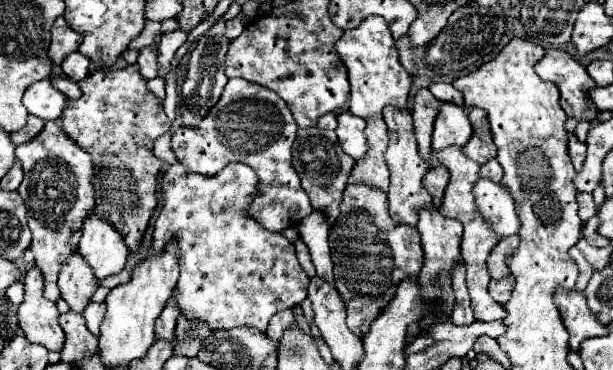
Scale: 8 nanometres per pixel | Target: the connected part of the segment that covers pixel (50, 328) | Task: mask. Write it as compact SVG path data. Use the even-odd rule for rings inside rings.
M37 268L25 274L25 300L19 306L17 318L29 342L37 342L47 350L61 352L65 332L59 326L57 306L43 298L43 278Z

